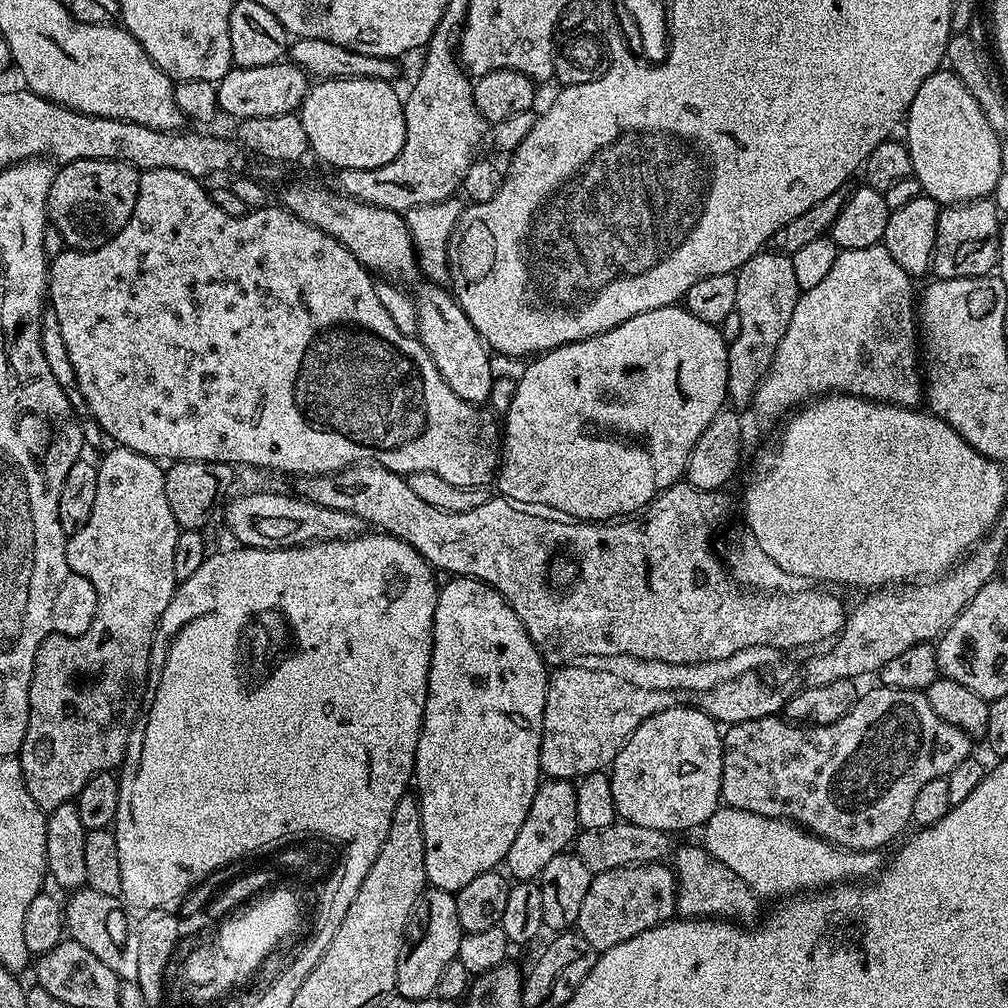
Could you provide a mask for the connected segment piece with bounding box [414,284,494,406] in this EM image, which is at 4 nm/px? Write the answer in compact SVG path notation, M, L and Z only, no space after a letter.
M424 284L414 292L416 306L416 336L421 346L428 351L434 366L446 378L450 390L466 402L480 406L492 393L494 364L490 359L489 349L481 340L478 330L466 318L460 309L460 303L447 287L439 288L436 284Z

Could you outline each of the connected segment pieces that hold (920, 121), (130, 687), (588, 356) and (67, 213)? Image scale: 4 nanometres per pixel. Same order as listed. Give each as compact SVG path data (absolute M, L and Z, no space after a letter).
M941 70L930 74L922 86L918 86L918 94L914 94L914 102L910 102L906 113L908 136L906 143L912 175L920 184L923 195L934 198L937 204L966 204L970 200L982 200L993 195L999 176L1005 171L1000 157L1001 137L986 122L986 114L978 102L974 102L974 94L962 86L962 82L951 70Z
M112 446L112 449L105 454L104 461L99 461L96 470L96 473L98 474L98 491L94 497L94 510L90 510L90 518L86 518L84 525L80 527L77 532L71 533L66 540L66 562L70 562L72 569L78 574L85 576L90 582L90 586L94 586L94 594L96 595L96 617L90 626L90 630L86 630L86 634L82 634L81 636L69 636L67 634L53 634L51 636L47 636L42 642L42 646L38 650L36 661L34 662L34 674L32 675L32 681L30 682L30 714L28 715L28 725L26 726L26 738L24 739L24 744L20 747L18 759L20 761L20 765L22 766L22 770L24 771L26 790L30 790L30 798L34 798L34 802L38 802L38 806L43 808L45 813L53 812L58 806L62 806L63 804L73 803L73 801L77 799L77 796L82 791L83 787L86 786L86 782L90 781L90 778L94 778L94 776L100 772L112 772L113 770L120 768L124 760L124 755L126 754L127 742L130 738L133 725L136 724L138 717L142 712L142 704L140 708L140 695L143 694L144 687L146 687L147 684L149 687L150 684L150 676L148 680L148 663L150 663L152 660L152 639L154 639L156 636L156 623L158 623L163 616L166 616L170 602L178 591L178 581L176 579L176 575L174 574L174 542L178 542L178 534L180 531L182 531L182 529L179 528L174 522L174 513L170 511L170 501L166 498L166 482L164 481L165 469L160 467L161 465L157 463L157 461L153 460L151 456L143 456L142 454L138 454L129 448Z
M669 306L659 308L658 310L650 310L638 314L634 318L630 318L626 322L622 322L618 327L611 328L605 332L599 332L597 336L588 336L584 340L575 340L572 344L563 344L557 348L549 348L547 352L537 355L525 367L524 373L516 380L516 389L514 396L510 402L506 415L502 420L502 451L500 454L500 462L498 471L494 477L495 487L500 487L499 495L507 498L520 506L536 506L532 504L541 504L541 509L551 510L553 513L564 512L565 517L575 517L577 521L595 521L595 522L612 522L617 518L627 518L633 514L639 513L648 507L653 498L662 490L666 490L671 484L677 483L685 475L688 467L688 455L694 446L694 442L698 440L702 434L702 430L706 430L706 426L710 424L714 418L714 414L718 414L725 407L726 397L728 395L728 344L724 342L719 327L714 324L702 322L702 318L694 318L694 314L690 314L687 308L683 306Z
M75 160L65 164L52 178L48 195L49 225L56 228L58 234L62 234L64 243L69 249L101 248L126 226L134 210L134 202L138 198L139 185L140 172L133 164L127 164L121 160Z

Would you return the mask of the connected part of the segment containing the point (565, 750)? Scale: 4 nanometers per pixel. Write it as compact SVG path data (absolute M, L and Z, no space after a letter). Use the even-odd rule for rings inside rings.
M580 666L557 667L548 678L544 729L540 739L540 770L545 777L554 780L575 781L591 772L607 769L636 727L646 722L646 718L668 708L665 696L639 695L635 687L624 684L615 671L591 672L588 668L576 667Z

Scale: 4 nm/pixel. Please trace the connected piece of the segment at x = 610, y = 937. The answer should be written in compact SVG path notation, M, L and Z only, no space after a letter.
M664 862L631 864L629 868L615 868L593 875L590 890L586 890L586 899L582 902L582 910L578 910L574 928L582 938L586 938L586 942L590 942L590 946L596 948L597 953L602 953L607 948L613 948L642 934L647 928L665 924L676 915L676 877L671 867Z

